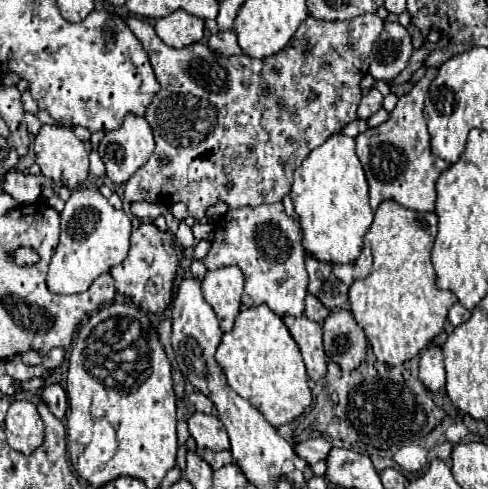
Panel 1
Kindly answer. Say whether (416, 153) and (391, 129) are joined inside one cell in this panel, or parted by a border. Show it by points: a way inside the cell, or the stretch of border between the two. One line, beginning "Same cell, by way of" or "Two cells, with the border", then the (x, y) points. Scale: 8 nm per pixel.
Same cell, by way of (407, 143)

